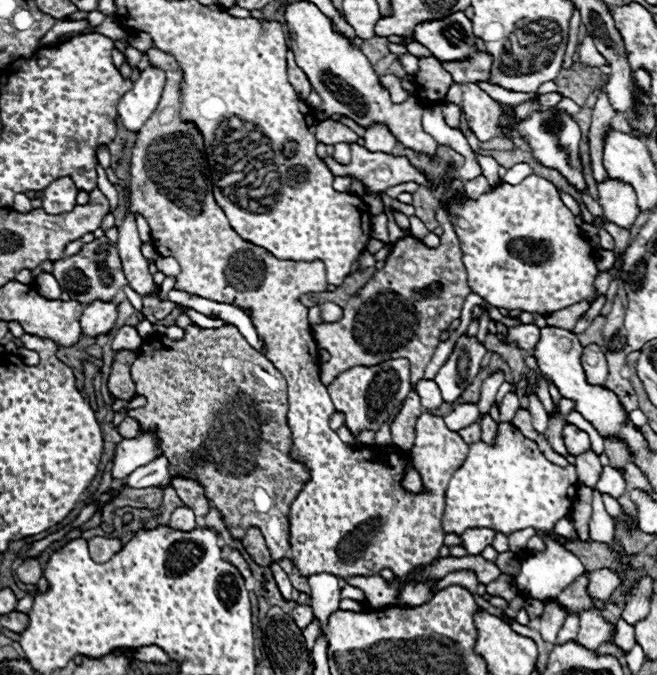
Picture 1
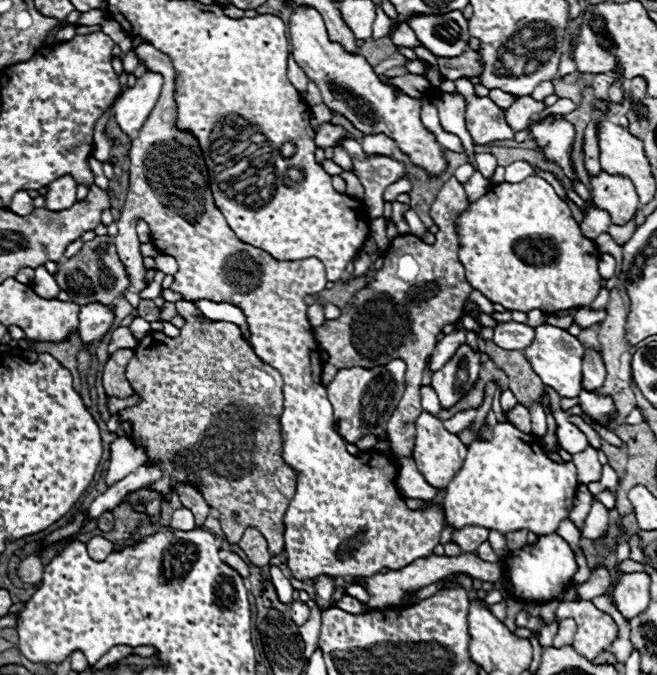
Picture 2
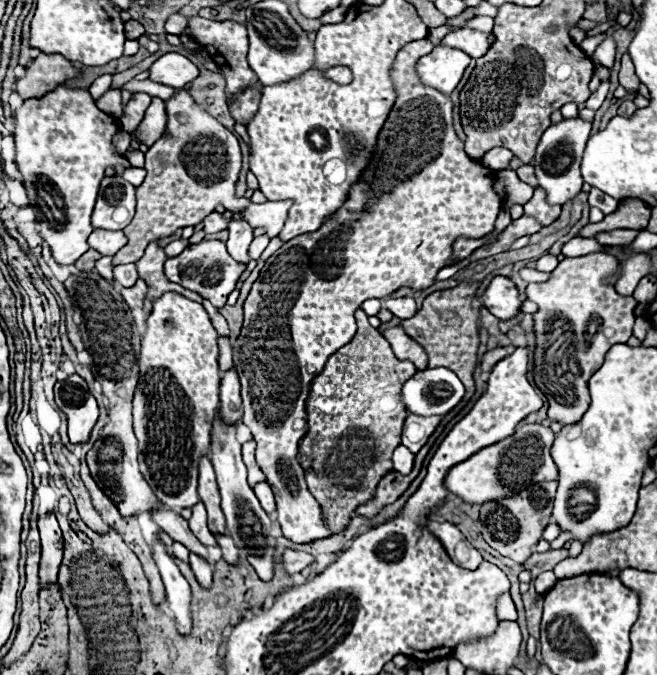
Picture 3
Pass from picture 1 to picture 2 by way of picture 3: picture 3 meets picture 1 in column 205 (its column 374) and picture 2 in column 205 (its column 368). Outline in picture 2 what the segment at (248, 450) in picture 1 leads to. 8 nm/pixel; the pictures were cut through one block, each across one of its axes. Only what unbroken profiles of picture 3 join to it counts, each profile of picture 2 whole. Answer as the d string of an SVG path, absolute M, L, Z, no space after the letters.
M176 302L176 308L178 308L178 314L186 318L186 326L180 328L180 336L178 338L168 338L166 334L160 331L150 332L146 334L140 344L136 346L134 350L134 358L128 362L128 368L126 368L126 376L128 380L132 382L132 388L138 396L142 396L142 402L134 408L126 408L126 410L120 410L120 420L130 420L132 426L134 426L134 434L132 434L132 440L138 442L138 444L146 444L148 448L148 464L154 464L154 462L162 462L162 470L164 470L164 476L154 482L152 486L148 486L150 490L156 490L164 496L170 494L170 488L176 486L176 482L192 482L204 496L204 500L210 504L210 508L218 510L218 520L220 520L220 526L228 538L228 542L236 544L244 530L246 528L258 528L262 532L262 536L266 538L268 542L268 548L272 554L282 554L284 552L284 514L286 514L286 508L290 504L290 500L294 498L294 490L296 490L296 470L292 470L284 460L282 460L282 428L280 428L280 414L284 412L284 394L282 394L282 376L276 368L268 366L266 362L262 362L256 352L252 350L252 346L242 338L240 330L236 324L230 324L230 322L214 322L214 324L202 324L196 316L200 316L200 312L190 304L190 302Z

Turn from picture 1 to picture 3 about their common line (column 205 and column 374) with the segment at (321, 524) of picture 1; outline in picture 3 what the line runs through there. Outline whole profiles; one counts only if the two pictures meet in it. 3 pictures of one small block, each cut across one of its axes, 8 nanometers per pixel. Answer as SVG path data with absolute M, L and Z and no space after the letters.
M426 38L400 48L390 70L396 88L396 102L376 138L376 148L370 160L372 166L368 162L360 178L350 184L344 204L328 216L316 232L288 240L266 260L244 302L244 326L234 344L234 366L242 382L242 422L252 430L252 436L258 442L256 462L266 474L266 482L272 486L282 532L296 544L332 534L322 524L322 510L306 488L304 470L296 460L298 444L306 434L304 402L312 382L308 364L320 372L328 356L350 342L356 332L354 312L362 302L384 298L400 286L410 286L414 290L432 286L436 272L450 266L448 260L456 238L480 238L490 232L502 206L500 196L492 190L494 170L476 164L464 152L464 142L452 128L450 98L424 86L416 76L414 64L432 48L434 44Z

